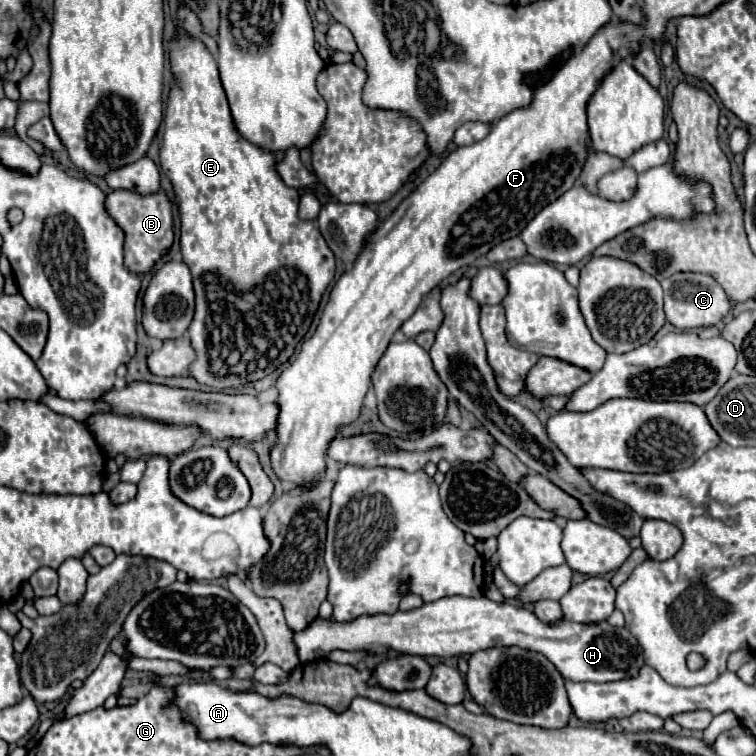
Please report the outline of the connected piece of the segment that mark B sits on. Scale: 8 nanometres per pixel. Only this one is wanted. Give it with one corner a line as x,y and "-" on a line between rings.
120,189
112,191
106,197
106,211
110,217
122,227
126,235
124,243
124,265
128,271
142,275
146,273
162,255
168,253
168,249
174,243
174,219
172,219
172,201
164,191
140,195
136,191

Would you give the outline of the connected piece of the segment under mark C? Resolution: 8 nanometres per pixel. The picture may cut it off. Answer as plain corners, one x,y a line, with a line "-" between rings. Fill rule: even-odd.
676,273
662,281
664,289
664,311
666,319
678,329
698,329
698,327
712,327
720,323
730,313
730,297
724,293
722,285
702,273

